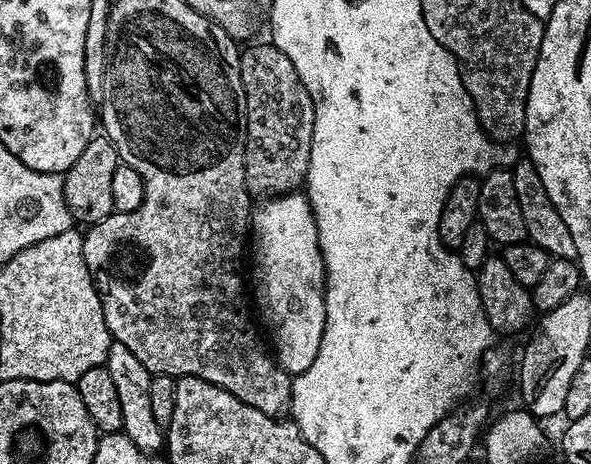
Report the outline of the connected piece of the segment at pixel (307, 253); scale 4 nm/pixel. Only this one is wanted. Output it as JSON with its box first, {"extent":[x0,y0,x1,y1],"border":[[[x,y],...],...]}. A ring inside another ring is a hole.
{"extent":[251,193,325,376],"border":[[[304,193],[266,197],[260,204],[251,214],[255,238],[257,234],[257,243],[251,246],[251,298],[256,313],[259,318],[261,313],[269,329],[268,341],[277,362],[289,375],[296,376],[311,368],[323,340],[325,261],[319,248],[313,209]]]}

